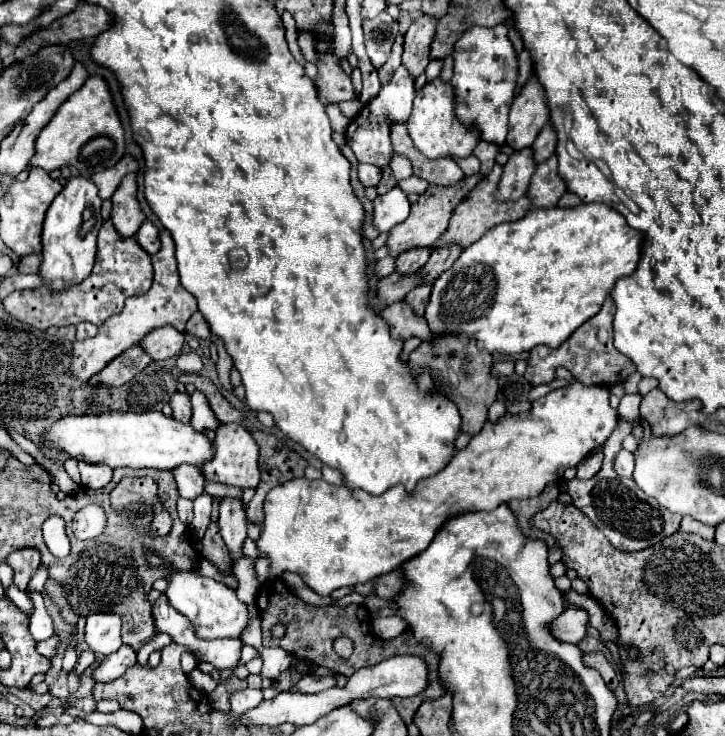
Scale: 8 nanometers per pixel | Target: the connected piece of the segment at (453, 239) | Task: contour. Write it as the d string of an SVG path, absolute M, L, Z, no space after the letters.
M494 165L492 171L470 193L464 195L464 199L456 205L454 215L450 217L450 225L448 225L446 233L430 249L446 247L450 243L456 243L458 247L468 247L472 241L482 237L488 229L500 225L500 223L506 223L506 221L518 221L532 209L532 205L528 205L526 197L522 197L518 201L512 201L512 203L496 203L496 199L492 199L492 191L496 191L496 183L500 179L500 171L502 171L502 165Z

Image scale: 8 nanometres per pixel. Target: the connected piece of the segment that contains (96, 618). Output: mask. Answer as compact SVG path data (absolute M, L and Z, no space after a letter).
M94 613L86 617L86 643L88 647L104 657L120 649L120 627L122 621L114 613Z

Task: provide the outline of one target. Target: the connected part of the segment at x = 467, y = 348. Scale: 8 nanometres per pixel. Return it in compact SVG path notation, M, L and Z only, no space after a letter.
M446 335L444 339L420 343L420 347L410 353L408 367L416 373L420 373L422 369L430 371L438 393L448 397L458 407L462 417L462 433L476 435L482 429L488 419L488 407L496 401L498 393L498 379L490 375L492 355L476 351L476 345L468 343L468 339L456 339L454 335Z

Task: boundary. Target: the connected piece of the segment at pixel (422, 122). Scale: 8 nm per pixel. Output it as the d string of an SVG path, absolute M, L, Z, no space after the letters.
M434 79L426 83L414 99L412 115L408 119L408 135L414 143L414 147L426 157L426 159L458 159L472 155L474 147L478 145L476 131L468 131L468 127L460 125L460 121L452 113L452 87L448 83L442 83L440 79Z

